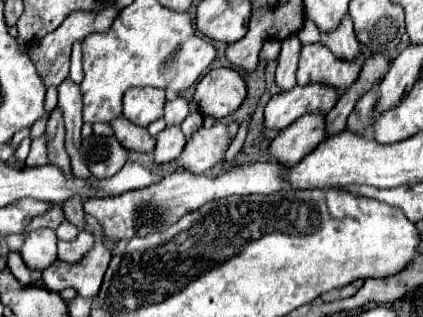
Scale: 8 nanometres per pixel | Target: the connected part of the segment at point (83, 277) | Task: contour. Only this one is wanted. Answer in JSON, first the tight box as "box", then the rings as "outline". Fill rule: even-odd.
{"box":[42,215,112,299],"outline":[[[86,215],[86,225],[88,225],[88,231],[92,231],[92,235],[96,239],[94,249],[76,265],[70,265],[64,261],[54,261],[48,269],[44,269],[42,281],[44,281],[46,289],[62,291],[66,287],[72,287],[72,289],[76,289],[76,293],[80,297],[88,297],[88,299],[94,299],[98,295],[112,253],[102,245],[100,223]]]}

